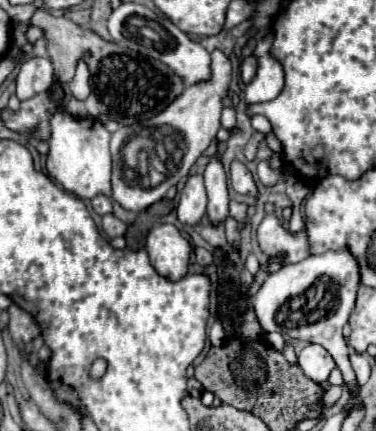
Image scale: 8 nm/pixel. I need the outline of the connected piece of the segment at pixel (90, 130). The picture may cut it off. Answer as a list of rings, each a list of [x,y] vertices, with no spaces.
[[[59,111],[51,119],[51,139],[49,139],[49,157],[47,171],[49,175],[63,185],[69,193],[75,193],[81,199],[93,199],[93,195],[109,195],[111,179],[111,153],[109,153],[111,133],[103,123],[95,119],[75,119],[67,111]]]

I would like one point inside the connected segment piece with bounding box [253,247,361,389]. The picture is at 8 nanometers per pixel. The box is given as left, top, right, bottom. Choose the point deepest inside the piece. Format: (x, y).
(311, 300)

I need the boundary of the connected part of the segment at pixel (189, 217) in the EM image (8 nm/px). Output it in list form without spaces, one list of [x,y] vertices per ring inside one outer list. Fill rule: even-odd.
[[[199,173],[189,175],[179,197],[181,197],[179,207],[177,207],[179,221],[185,225],[197,225],[203,219],[205,207],[207,207],[207,193],[205,193],[205,185],[203,185],[203,175],[199,175]]]

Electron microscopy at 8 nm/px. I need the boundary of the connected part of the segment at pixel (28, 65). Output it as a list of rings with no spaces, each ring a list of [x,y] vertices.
[[[31,57],[21,63],[21,71],[17,75],[17,97],[29,99],[45,89],[49,89],[55,81],[53,63],[49,57]]]

